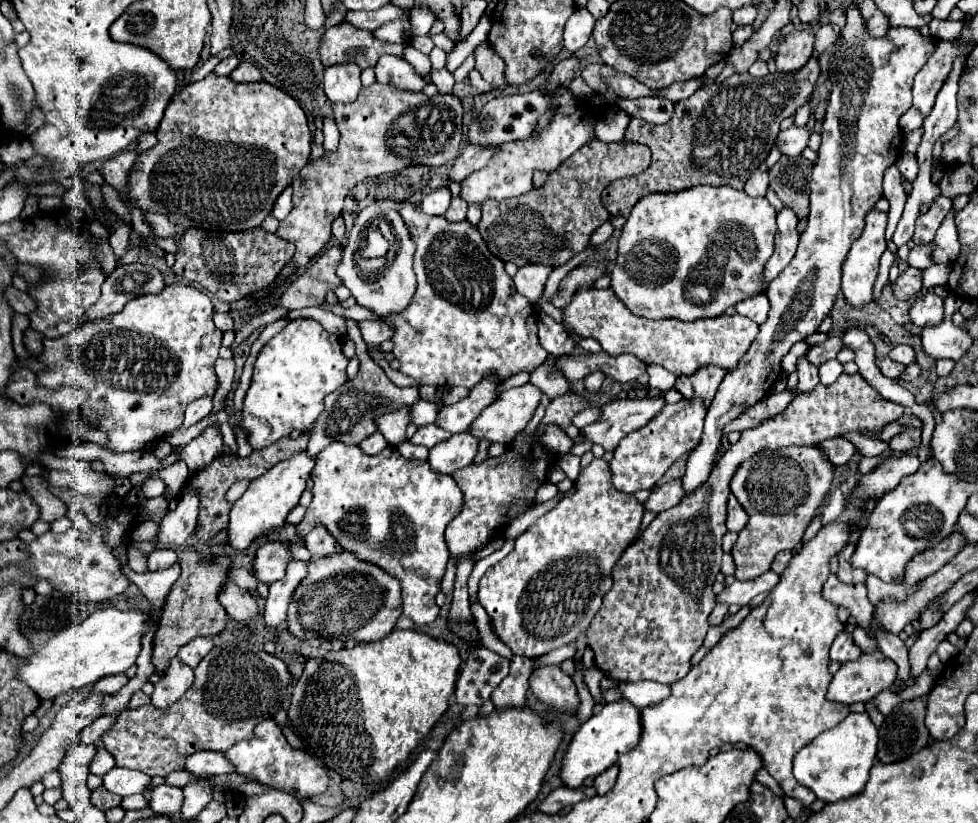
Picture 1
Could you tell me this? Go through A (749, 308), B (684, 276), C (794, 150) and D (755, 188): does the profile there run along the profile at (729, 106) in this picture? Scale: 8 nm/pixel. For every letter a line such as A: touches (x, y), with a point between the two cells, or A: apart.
A: apart
B: touches (683, 189)
C: touches (775, 138)
D: touches (750, 175)

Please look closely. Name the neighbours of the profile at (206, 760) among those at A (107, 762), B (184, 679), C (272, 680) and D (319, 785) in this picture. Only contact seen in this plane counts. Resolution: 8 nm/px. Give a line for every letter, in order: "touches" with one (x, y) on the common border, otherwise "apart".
A: apart
B: apart
C: touches (201, 750)
D: touches (230, 760)

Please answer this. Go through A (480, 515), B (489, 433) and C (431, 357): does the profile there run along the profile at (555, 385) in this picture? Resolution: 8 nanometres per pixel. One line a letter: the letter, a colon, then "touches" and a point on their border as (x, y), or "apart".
A: touches (561, 394)
B: touches (536, 386)
C: touches (541, 364)

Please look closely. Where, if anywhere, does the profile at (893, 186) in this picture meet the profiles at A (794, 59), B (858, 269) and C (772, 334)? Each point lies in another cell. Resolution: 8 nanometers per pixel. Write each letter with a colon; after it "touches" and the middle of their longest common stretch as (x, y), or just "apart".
A: apart
B: touches (885, 229)
C: touches (883, 177)

